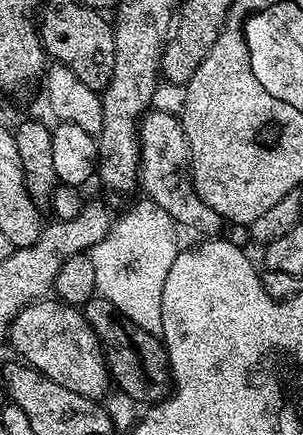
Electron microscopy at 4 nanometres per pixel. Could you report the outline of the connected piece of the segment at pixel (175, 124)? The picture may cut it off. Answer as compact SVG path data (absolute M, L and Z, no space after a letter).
M149 109L140 119L140 181L139 189L145 190L147 201L158 204L158 208L166 208L176 222L177 227L193 230L200 236L216 236L221 233L222 219L210 204L206 204L198 196L192 183L192 157L190 144L184 131L184 123L168 110Z

